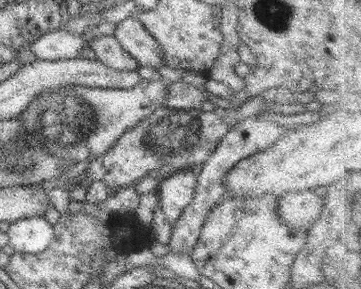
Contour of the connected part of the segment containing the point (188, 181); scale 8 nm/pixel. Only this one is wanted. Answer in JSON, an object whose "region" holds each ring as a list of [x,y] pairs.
{"region":[[[178,171],[161,178],[156,191],[171,229],[194,198],[197,182],[197,175],[191,171]]]}

